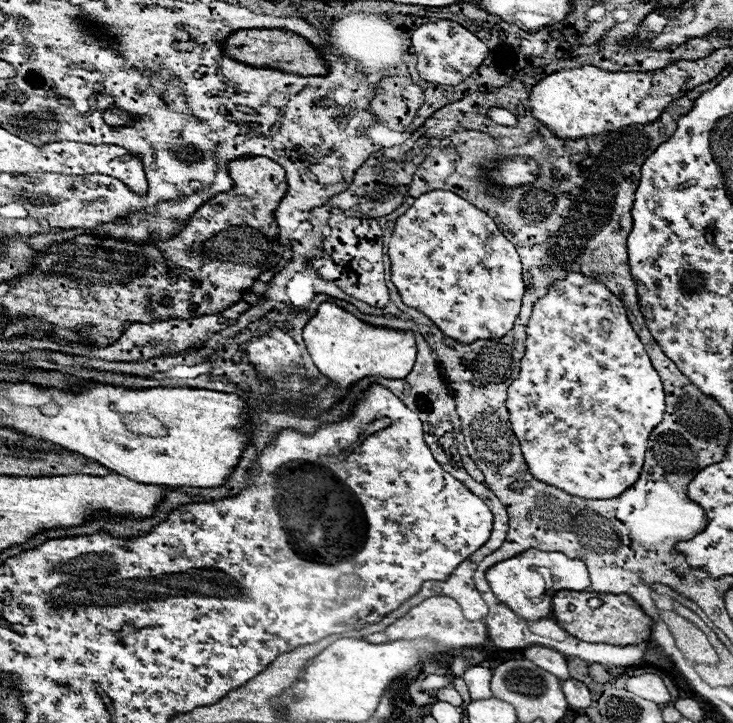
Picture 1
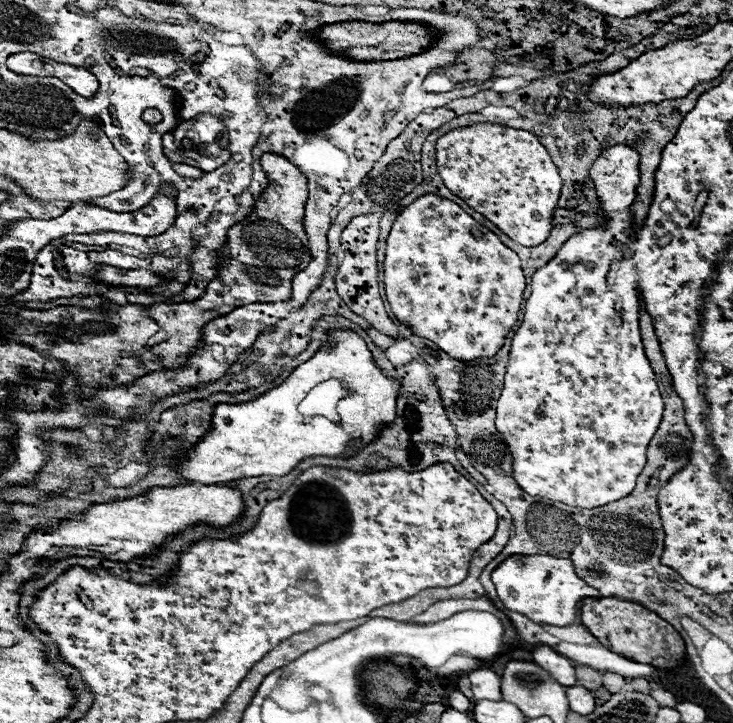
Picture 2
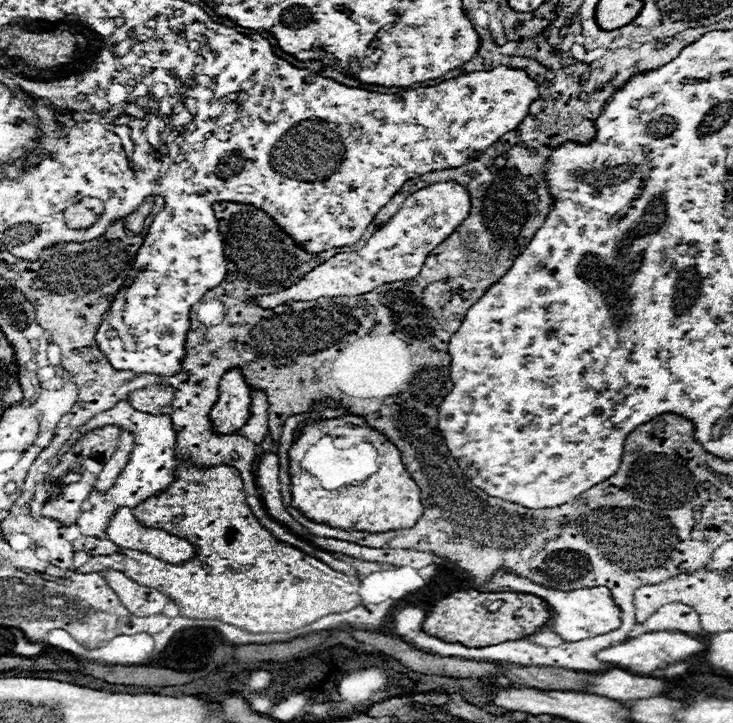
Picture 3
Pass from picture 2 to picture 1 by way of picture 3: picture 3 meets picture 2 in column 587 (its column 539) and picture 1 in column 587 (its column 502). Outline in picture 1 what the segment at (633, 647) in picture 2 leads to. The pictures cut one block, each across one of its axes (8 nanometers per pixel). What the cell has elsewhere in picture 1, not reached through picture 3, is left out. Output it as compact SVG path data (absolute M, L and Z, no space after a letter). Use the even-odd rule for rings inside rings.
M560 590L552 598L552 618L572 636L584 642L596 644L614 644L614 646L634 646L640 642L648 642L652 634L654 620L644 614L644 610L626 594L596 594L596 592L572 592ZM598 598L602 604L592 608L588 600Z

